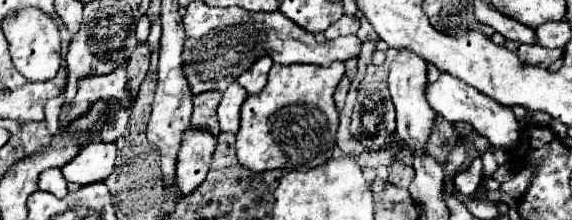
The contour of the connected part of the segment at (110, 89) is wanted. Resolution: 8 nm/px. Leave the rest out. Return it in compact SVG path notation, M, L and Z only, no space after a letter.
M126 64L116 68L110 76L102 78L84 78L80 80L80 88L76 94L76 100L66 102L60 110L60 126L68 126L74 118L84 114L92 102L98 98L104 100L128 100L126 92Z

